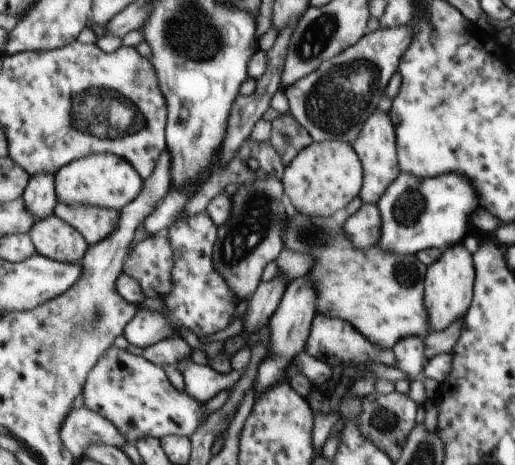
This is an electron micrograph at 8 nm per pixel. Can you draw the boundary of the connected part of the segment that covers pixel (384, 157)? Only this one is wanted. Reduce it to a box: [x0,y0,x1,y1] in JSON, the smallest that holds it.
[351,110,401,204]

